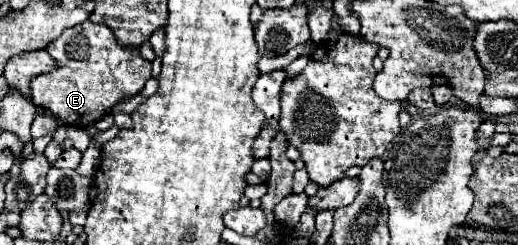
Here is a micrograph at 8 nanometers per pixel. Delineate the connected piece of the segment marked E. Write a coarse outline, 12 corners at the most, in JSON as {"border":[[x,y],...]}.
{"border":[[91,21],[47,45],[31,99],[71,127],[139,93],[151,63]]}

